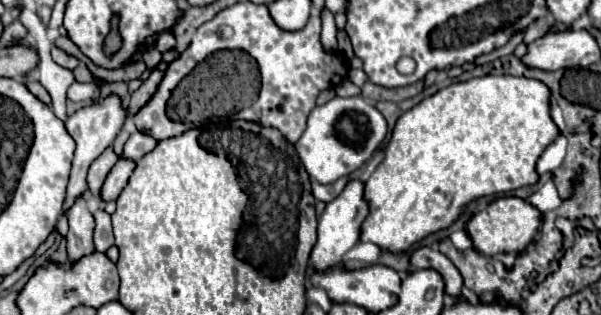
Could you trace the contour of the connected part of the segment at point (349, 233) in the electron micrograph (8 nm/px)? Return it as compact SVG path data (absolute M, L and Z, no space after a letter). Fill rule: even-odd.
M350 180L344 192L330 204L326 204L326 210L318 220L318 240L310 254L308 272L326 272L330 268L336 268L342 262L342 256L358 242L360 226L366 216L368 216L368 202L364 200L364 184L358 180Z

